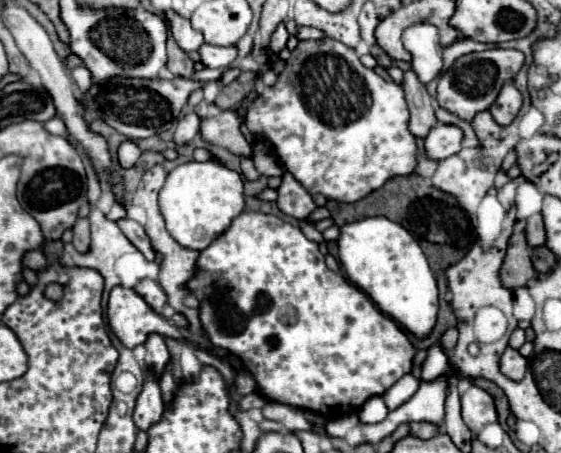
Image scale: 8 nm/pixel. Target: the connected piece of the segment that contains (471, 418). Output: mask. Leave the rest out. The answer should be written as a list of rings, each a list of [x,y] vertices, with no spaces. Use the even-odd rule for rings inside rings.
[[[468,385],[462,391],[460,399],[462,399],[462,419],[472,433],[478,433],[484,425],[498,421],[496,405],[488,391],[476,385]]]

